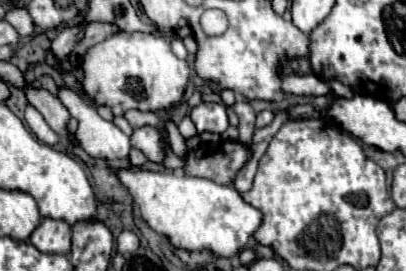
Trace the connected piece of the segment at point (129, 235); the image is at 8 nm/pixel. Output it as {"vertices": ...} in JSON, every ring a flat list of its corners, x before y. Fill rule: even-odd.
{"vertices":[[123,230,117,238,117,248,121,254,129,254,129,252,135,252,139,248,139,238,135,232,131,230]]}

